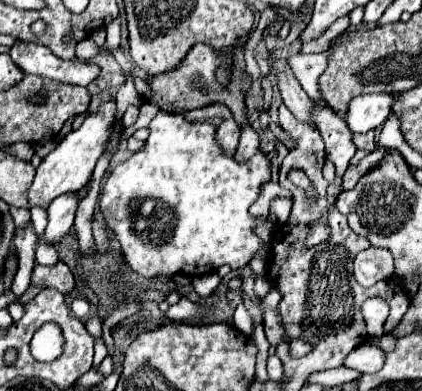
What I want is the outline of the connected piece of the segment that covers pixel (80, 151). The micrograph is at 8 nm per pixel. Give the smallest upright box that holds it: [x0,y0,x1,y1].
[28,101,116,209]

